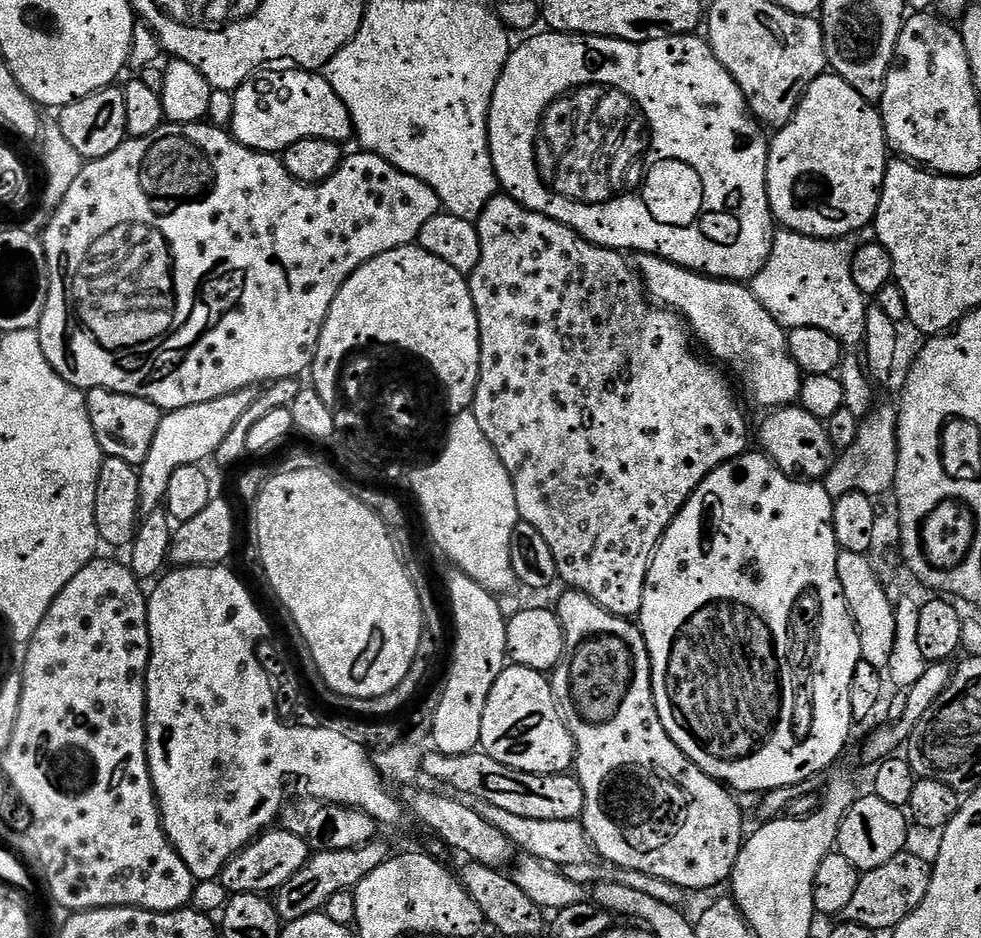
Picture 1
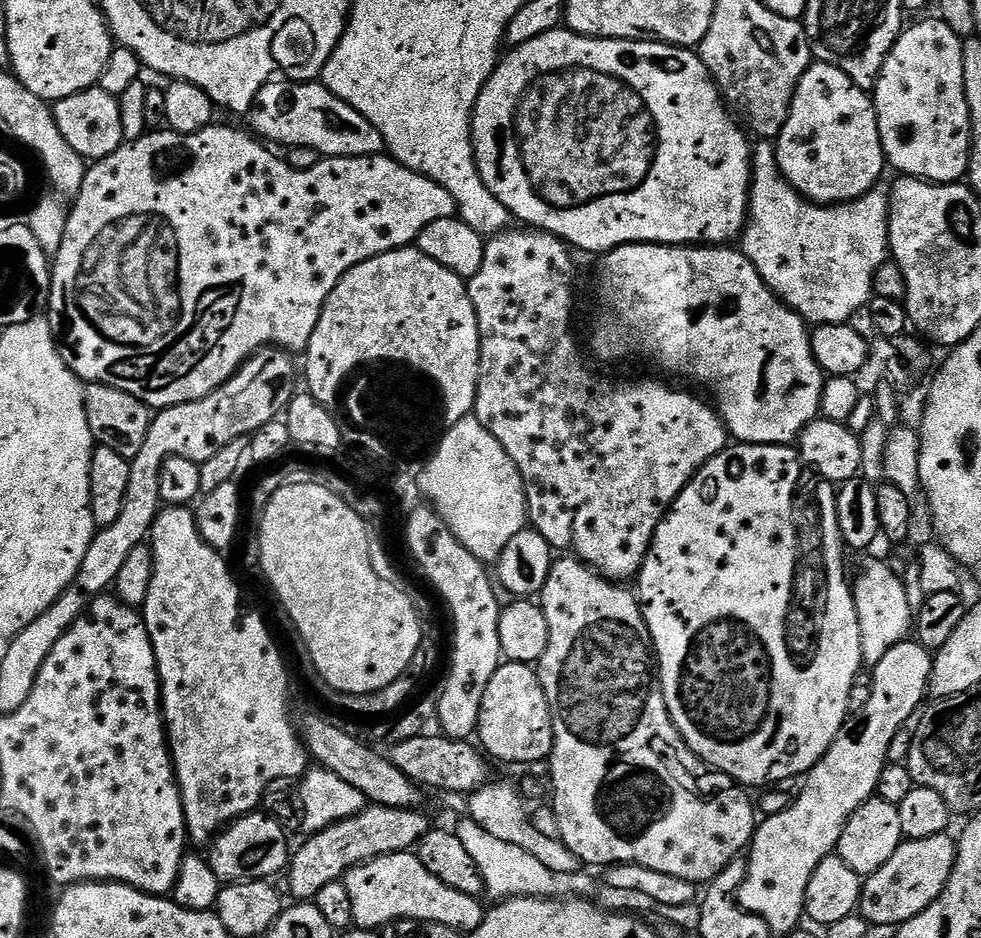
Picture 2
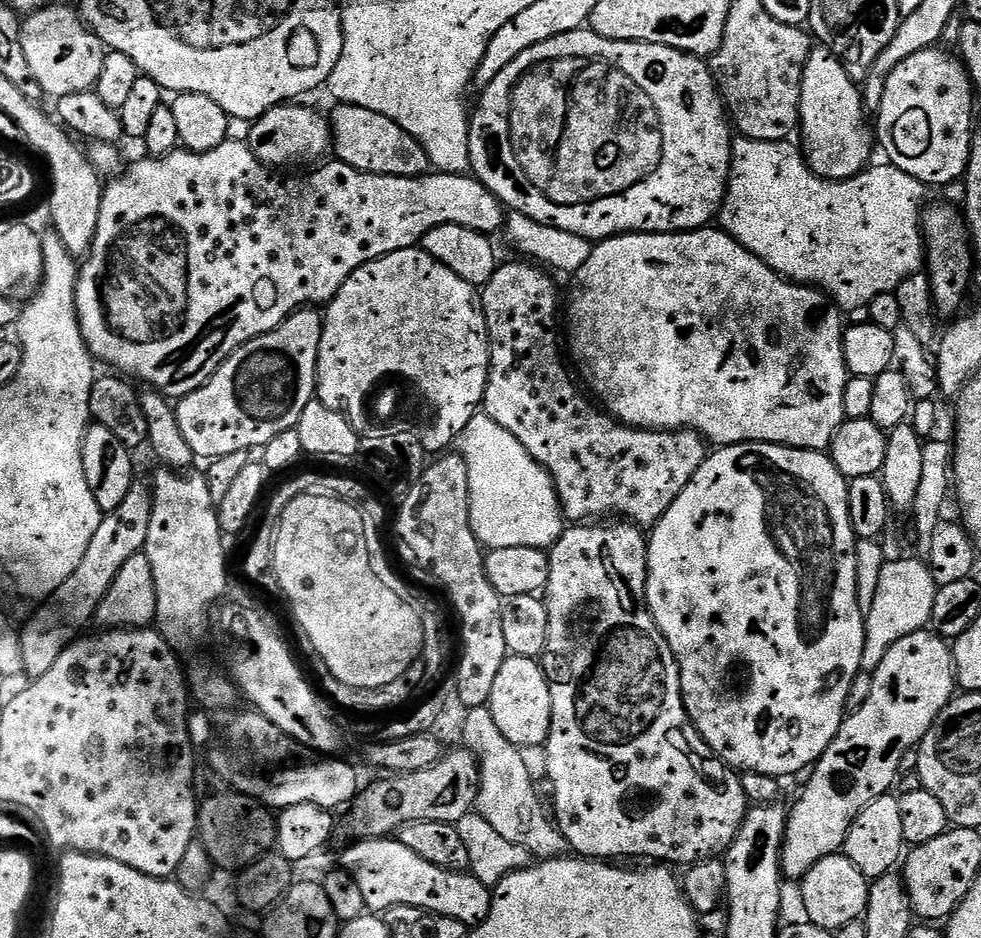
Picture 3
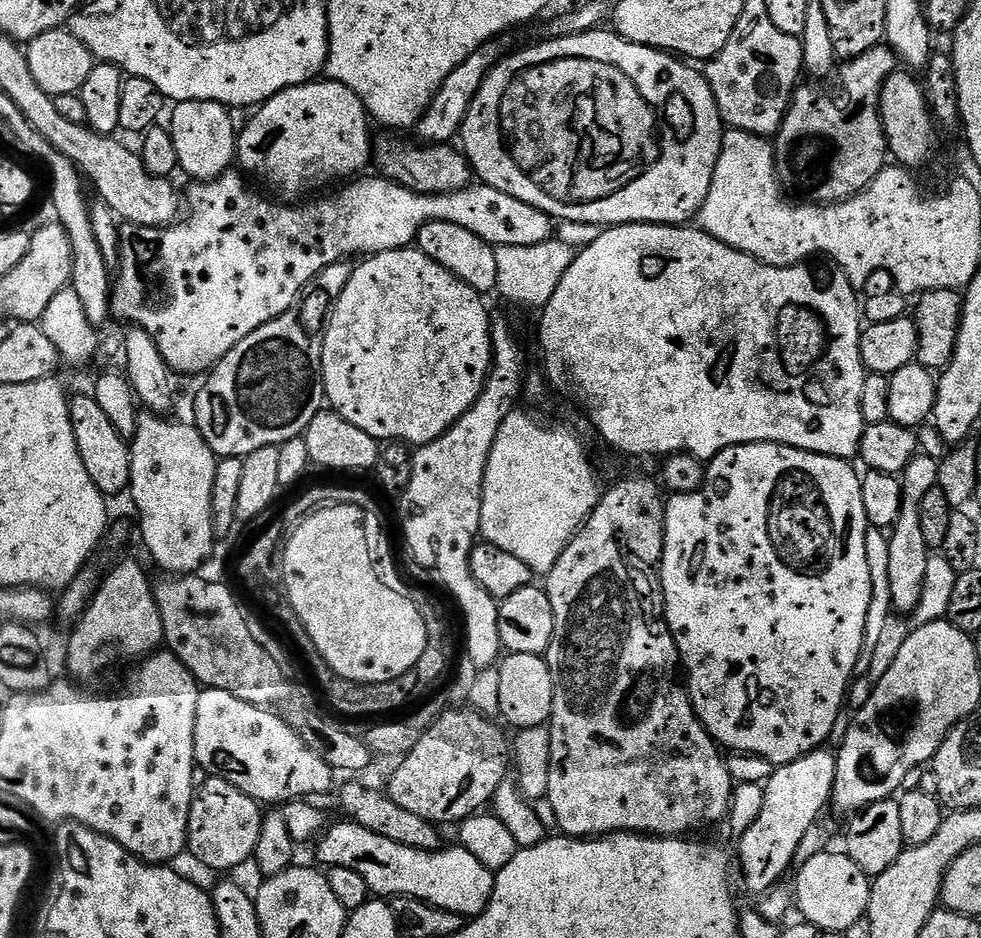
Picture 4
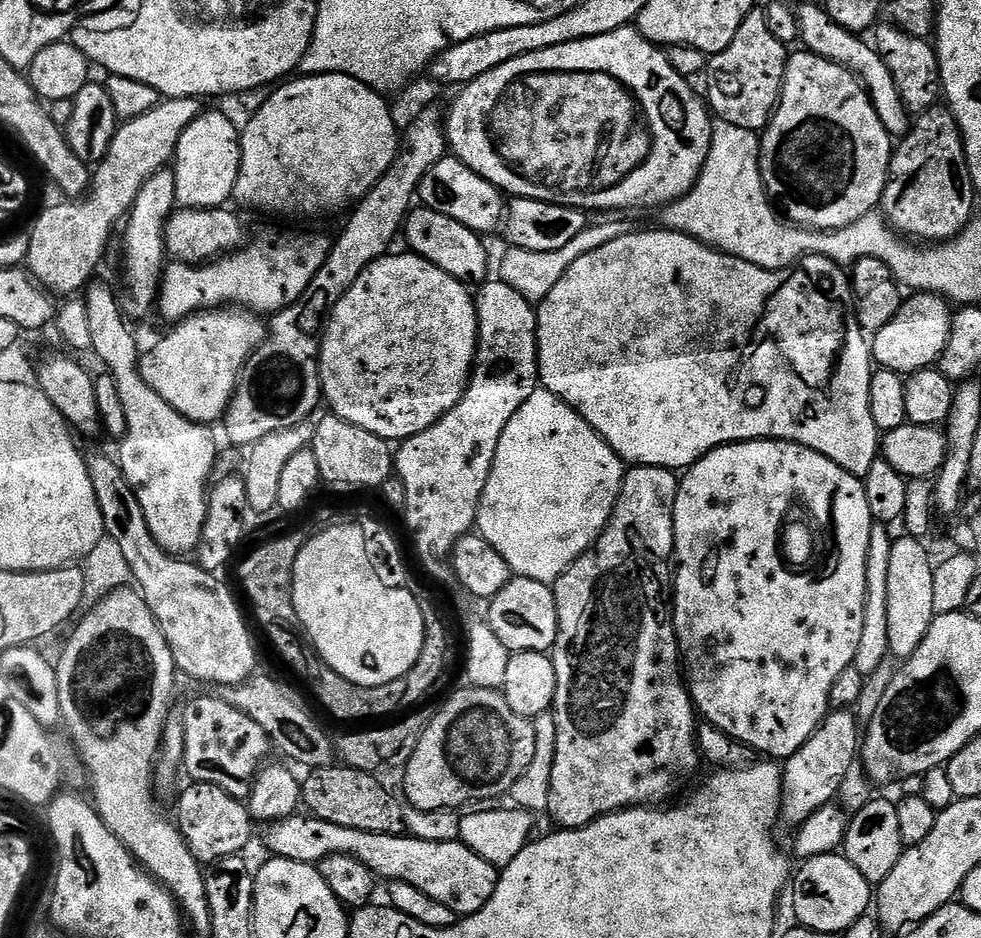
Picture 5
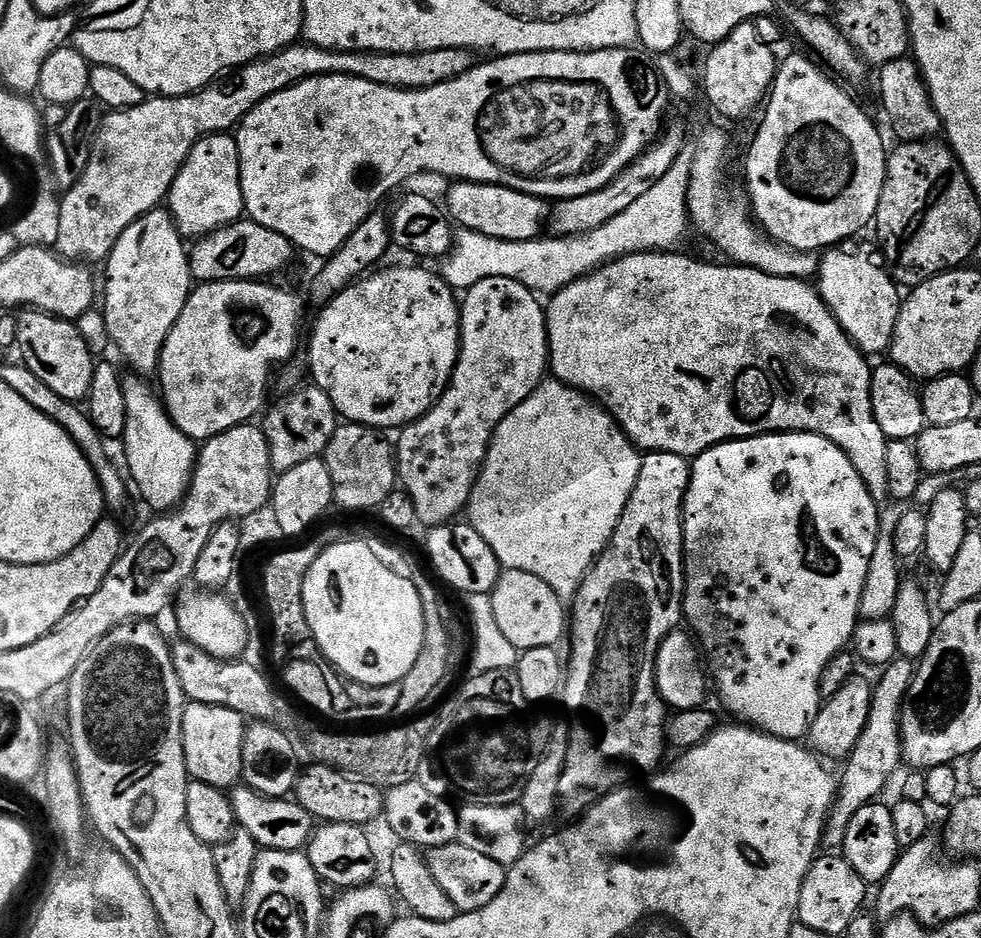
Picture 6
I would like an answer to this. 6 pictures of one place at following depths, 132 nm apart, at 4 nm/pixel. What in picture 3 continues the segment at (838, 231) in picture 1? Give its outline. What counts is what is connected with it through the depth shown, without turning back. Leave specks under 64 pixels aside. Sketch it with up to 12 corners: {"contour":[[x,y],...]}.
{"contour":[[813,47],[800,83],[799,143],[823,180],[869,167],[865,97]]}

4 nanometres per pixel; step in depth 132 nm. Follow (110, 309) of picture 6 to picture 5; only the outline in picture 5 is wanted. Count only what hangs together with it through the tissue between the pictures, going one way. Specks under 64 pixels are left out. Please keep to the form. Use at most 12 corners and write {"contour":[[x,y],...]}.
{"contour":[[176,173],[146,178],[126,217],[129,317],[157,307]]}

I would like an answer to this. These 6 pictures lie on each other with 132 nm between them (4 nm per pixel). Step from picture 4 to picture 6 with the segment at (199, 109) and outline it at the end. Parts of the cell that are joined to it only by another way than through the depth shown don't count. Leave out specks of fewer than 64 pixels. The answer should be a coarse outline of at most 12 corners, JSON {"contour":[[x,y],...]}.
{"contour":[[232,134],[203,136],[166,197],[185,238],[245,215]]}

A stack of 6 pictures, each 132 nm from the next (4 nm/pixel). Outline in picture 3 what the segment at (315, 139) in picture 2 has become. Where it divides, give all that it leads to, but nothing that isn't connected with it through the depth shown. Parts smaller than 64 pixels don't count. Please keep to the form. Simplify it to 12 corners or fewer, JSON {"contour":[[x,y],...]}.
{"contour":[[337,103],[330,148],[379,176],[423,176],[424,148],[390,118]]}

